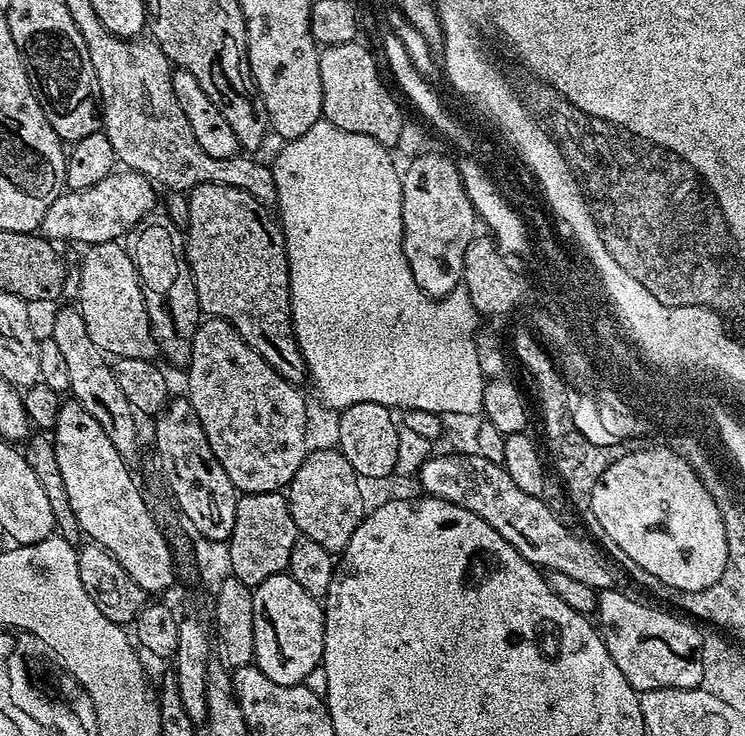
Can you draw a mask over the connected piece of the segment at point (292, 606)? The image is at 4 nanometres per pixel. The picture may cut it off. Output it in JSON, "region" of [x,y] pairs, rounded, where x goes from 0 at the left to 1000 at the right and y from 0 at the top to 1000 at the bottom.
{"region":[[[385,777],[364,781],[342,795],[341,901],[365,927],[397,931],[424,908],[435,889],[435,830],[431,817],[405,800]]]}

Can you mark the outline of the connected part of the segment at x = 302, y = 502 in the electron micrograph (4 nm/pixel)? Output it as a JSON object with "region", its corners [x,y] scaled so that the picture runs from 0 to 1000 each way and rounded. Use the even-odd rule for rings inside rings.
{"region":[[[455,607],[446,609],[424,609],[412,615],[408,626],[395,644],[384,664],[384,678],[387,692],[395,704],[395,715],[399,724],[407,732],[427,736],[427,742],[432,742],[447,753],[455,751],[464,742],[464,736],[470,734],[470,726],[475,723],[483,708],[491,700],[491,689],[489,690],[489,679],[483,675],[485,648],[479,647],[475,633],[470,633],[470,628],[464,628],[464,622],[458,617]]]}

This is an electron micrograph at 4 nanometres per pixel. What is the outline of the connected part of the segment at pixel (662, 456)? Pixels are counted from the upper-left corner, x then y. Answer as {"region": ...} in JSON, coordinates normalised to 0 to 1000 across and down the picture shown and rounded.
{"region":[[[895,606],[859,609],[828,625],[826,621],[795,662],[795,686],[797,704],[808,709],[811,728],[821,732],[844,755],[842,760],[847,765],[862,769],[862,774],[894,791],[894,796],[917,804],[941,804],[958,796],[968,784],[977,762],[969,698],[936,641]]]}

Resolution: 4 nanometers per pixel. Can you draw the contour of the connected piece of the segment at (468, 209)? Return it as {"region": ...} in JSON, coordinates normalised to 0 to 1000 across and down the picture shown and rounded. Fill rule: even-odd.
{"region":[[[574,204],[549,216],[546,223],[548,230],[541,230],[537,247],[545,356],[556,372],[556,383],[561,383],[570,402],[595,405],[619,385],[626,334],[640,314],[640,288],[627,266],[613,219],[607,212]]]}

